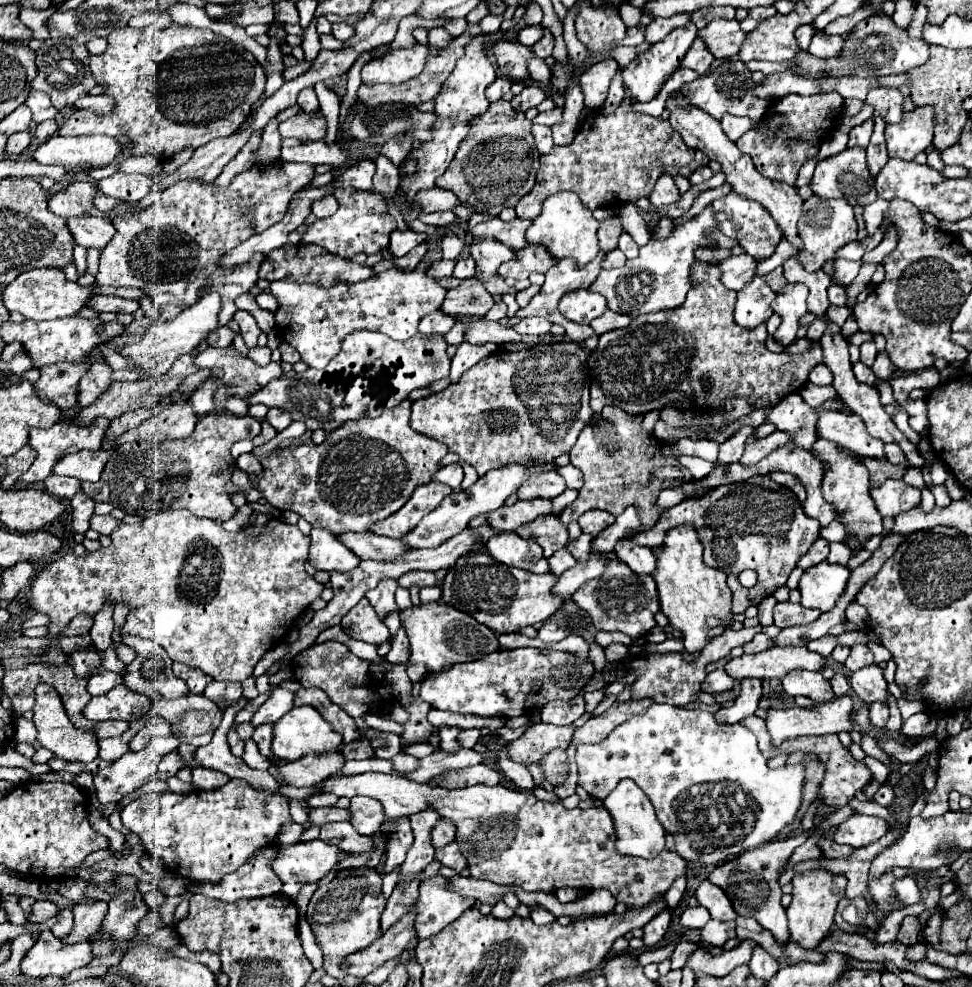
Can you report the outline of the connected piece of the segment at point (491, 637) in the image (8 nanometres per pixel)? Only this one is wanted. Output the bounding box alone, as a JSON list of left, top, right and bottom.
[399,601,499,673]

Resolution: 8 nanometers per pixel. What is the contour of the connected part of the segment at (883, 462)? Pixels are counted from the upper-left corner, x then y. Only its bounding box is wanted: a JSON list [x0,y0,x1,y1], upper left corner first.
[859,455,905,487]

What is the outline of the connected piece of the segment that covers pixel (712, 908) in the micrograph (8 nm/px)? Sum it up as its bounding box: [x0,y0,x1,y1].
[695,881,737,921]

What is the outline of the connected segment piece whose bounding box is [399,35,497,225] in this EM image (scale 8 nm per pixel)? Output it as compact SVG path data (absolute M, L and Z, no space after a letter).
M479 35L471 39L471 43L465 45L465 55L457 61L457 67L447 77L447 81L441 85L437 97L435 97L435 109L433 113L437 119L433 121L433 139L419 145L419 149L413 149L407 159L417 161L415 173L401 173L401 191L405 191L405 205L411 209L409 215L405 215L405 223L409 225L417 215L421 213L421 207L415 205L415 195L421 189L431 189L435 185L435 179L449 167L451 159L455 157L455 151L463 137L469 133L469 119L477 117L487 111L489 101L485 97L485 89L497 79L495 65L487 59L487 39L485 35Z

